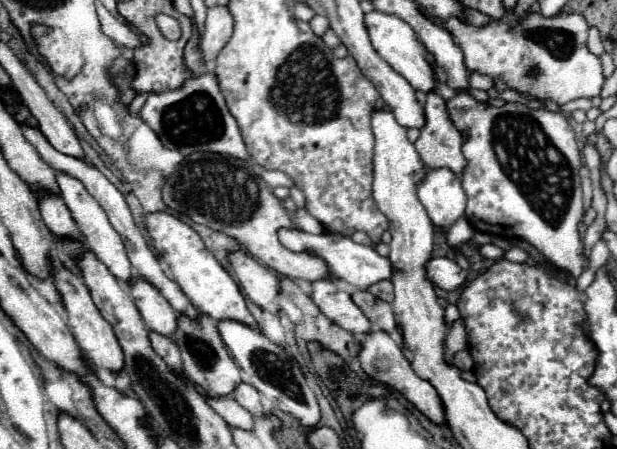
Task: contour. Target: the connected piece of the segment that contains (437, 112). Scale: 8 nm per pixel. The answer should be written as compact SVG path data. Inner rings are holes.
M430 92L424 104L426 124L420 128L420 136L414 142L422 162L428 168L450 168L456 176L462 174L466 158L462 154L462 134L450 122L446 102L440 94Z

